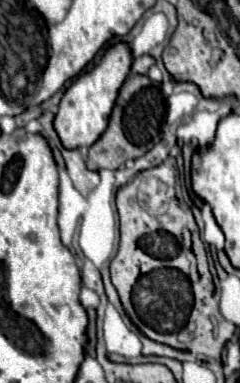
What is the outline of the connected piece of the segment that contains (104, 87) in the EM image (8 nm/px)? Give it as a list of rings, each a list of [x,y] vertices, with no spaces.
[[[115,44],[105,52],[101,62],[93,70],[79,76],[67,88],[67,92],[61,98],[59,112],[55,114],[55,120],[53,120],[55,132],[59,134],[59,140],[67,150],[75,150],[81,146],[89,148],[103,134],[103,130],[107,128],[107,122],[109,122],[111,108],[115,104],[115,98],[117,98],[117,92],[119,92],[125,76],[129,74],[129,66],[131,66],[129,46]]]

